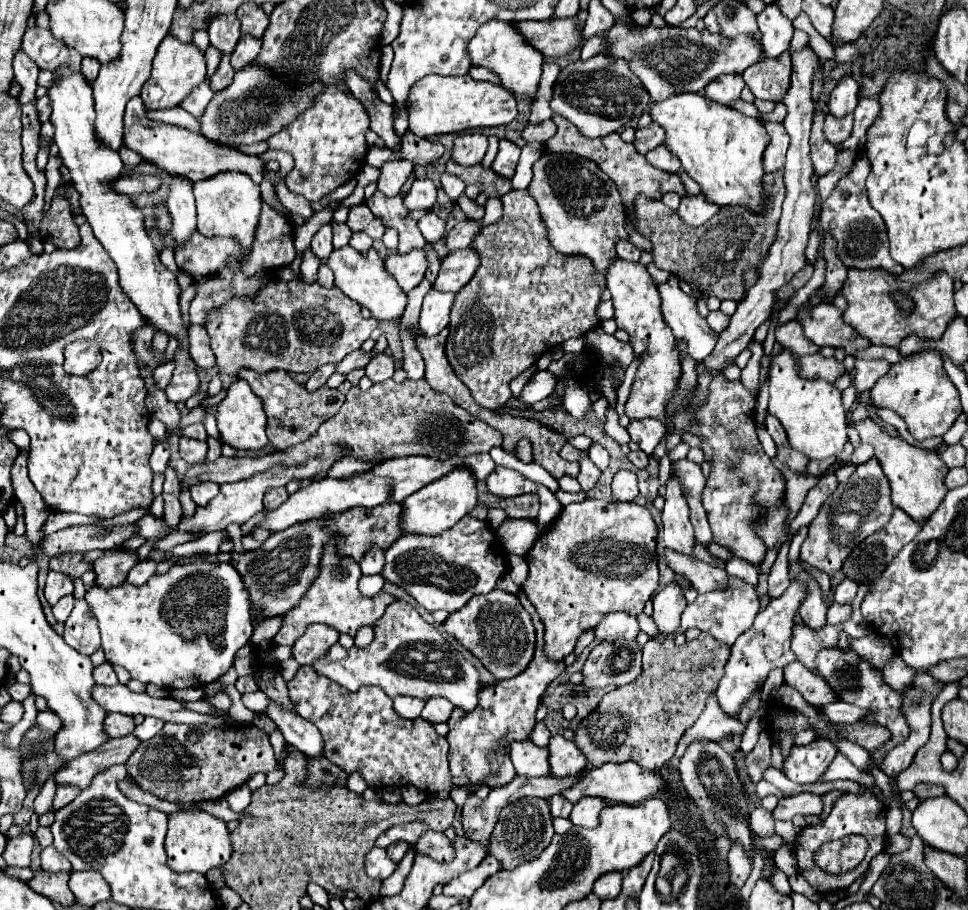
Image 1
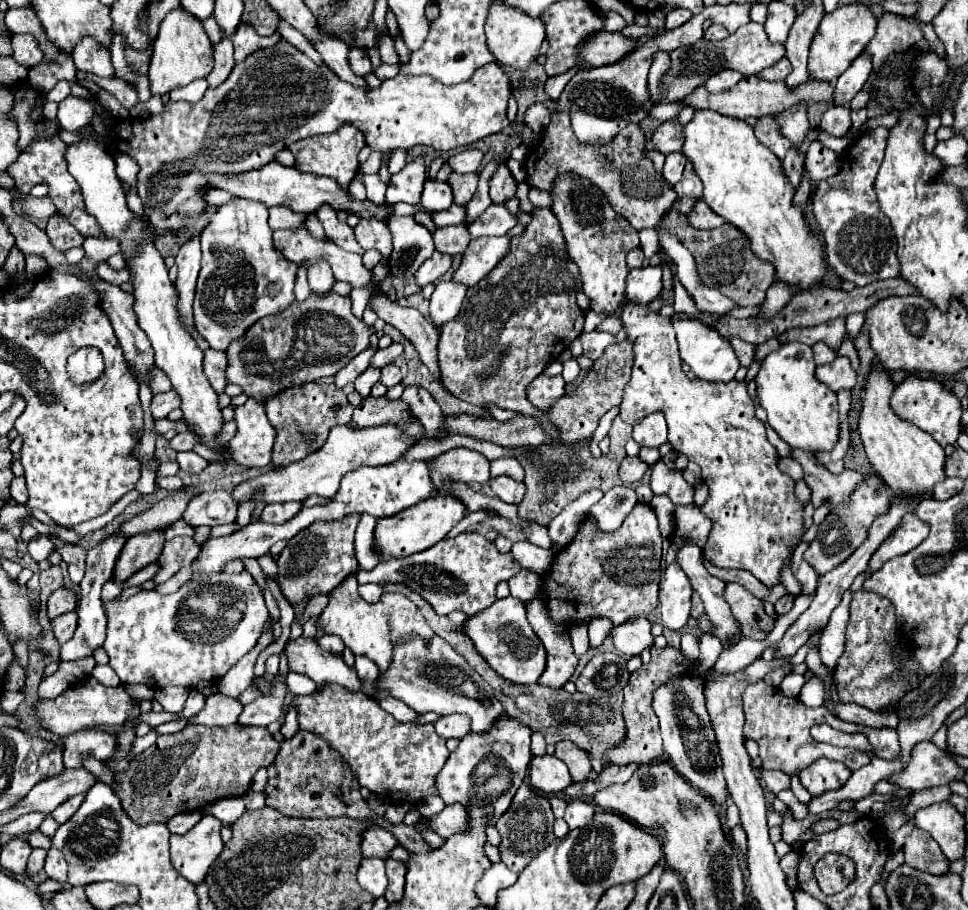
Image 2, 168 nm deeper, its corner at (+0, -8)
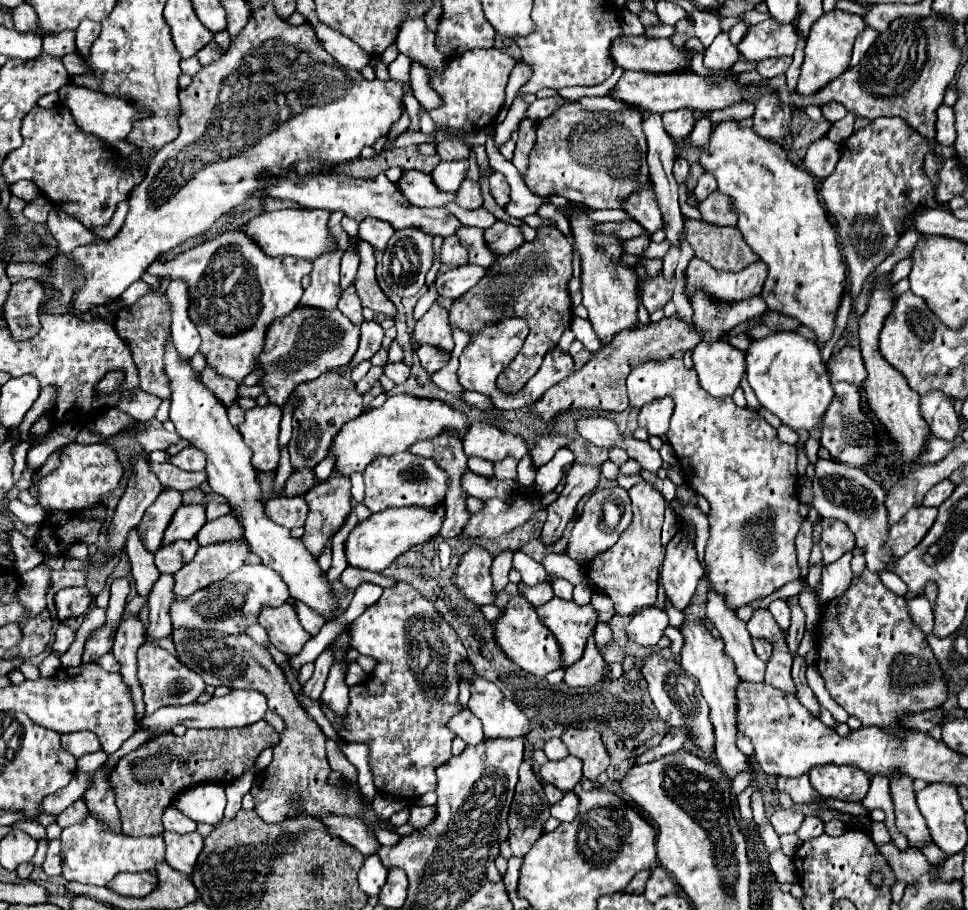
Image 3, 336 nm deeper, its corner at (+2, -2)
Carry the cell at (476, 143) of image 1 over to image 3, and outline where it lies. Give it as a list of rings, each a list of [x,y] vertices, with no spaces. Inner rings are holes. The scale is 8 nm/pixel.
[[[444,140],[434,148],[440,160],[462,160],[462,158],[468,158],[470,154],[470,148],[462,140]]]

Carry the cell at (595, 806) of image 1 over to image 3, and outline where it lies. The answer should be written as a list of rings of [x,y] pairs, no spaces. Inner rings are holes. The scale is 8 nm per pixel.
[[[574,792],[564,794],[564,798],[550,808],[550,814],[558,822],[572,822],[574,816],[576,816],[576,812],[578,812],[578,796]]]

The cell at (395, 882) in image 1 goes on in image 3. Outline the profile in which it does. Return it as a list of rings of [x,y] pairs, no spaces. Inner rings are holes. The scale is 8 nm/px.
[[[378,828],[378,830],[376,830],[376,840],[378,840],[382,846],[392,846],[392,844],[396,844],[396,842],[400,840],[400,836],[398,836],[396,832],[386,830],[386,828]]]

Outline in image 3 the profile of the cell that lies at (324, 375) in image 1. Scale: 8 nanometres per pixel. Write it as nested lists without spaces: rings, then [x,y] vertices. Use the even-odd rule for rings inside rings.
[[[362,322],[360,326],[360,346],[358,346],[358,352],[354,354],[350,366],[358,366],[360,362],[364,360],[370,360],[382,346],[382,338],[384,338],[384,330],[380,324],[376,322]]]

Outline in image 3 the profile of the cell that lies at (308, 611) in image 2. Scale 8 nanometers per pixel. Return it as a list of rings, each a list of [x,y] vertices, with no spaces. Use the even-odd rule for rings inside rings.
[[[350,566],[342,572],[340,580],[348,588],[358,588],[362,582],[372,582],[372,584],[378,584],[382,588],[390,588],[390,586],[398,584],[398,580],[394,580],[394,578],[388,578],[388,576],[382,576],[382,574],[374,574],[374,572],[368,572],[368,570],[356,570],[356,568],[350,568]]]

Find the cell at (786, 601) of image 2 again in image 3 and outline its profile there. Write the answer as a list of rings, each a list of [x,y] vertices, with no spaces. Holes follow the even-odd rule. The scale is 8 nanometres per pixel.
[[[774,600],[774,602],[768,606],[768,610],[772,612],[772,616],[774,616],[774,620],[778,622],[778,626],[786,632],[788,626],[790,626],[790,608],[788,608],[788,604],[786,604],[784,600]]]

